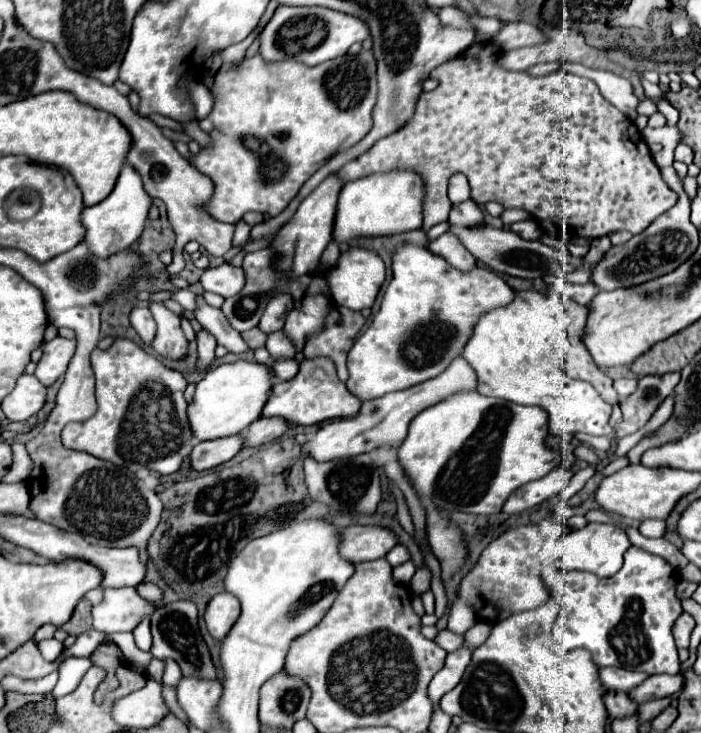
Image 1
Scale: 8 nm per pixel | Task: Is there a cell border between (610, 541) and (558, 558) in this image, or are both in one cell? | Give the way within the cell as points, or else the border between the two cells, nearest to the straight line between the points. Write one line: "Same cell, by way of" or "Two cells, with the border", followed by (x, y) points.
Same cell, by way of (599, 559), (564, 549)

